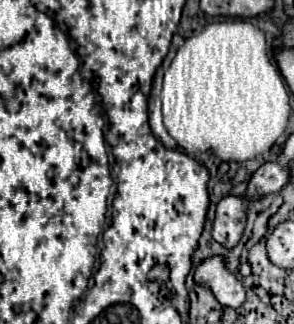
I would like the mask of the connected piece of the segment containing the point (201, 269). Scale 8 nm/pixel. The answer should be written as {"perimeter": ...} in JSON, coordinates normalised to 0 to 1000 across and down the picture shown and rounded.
{"perimeter":[[[721,787],[673,812],[660,830],[660,873],[707,886],[769,948],[816,948],[837,929],[830,880],[769,830],[769,806],[748,787]]]}

